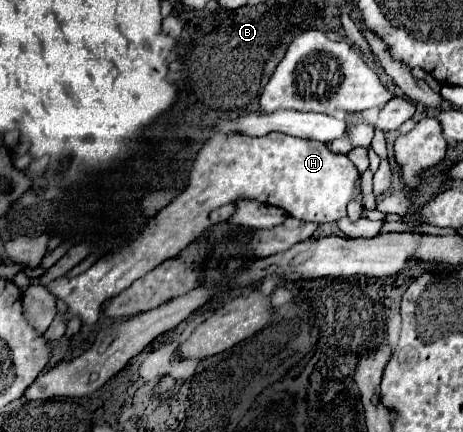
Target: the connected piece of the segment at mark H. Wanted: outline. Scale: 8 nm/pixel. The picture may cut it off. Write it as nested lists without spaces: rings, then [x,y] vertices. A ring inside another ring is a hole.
[[[217,133],[207,139],[197,153],[185,191],[159,211],[137,241],[119,253],[99,259],[85,273],[73,279],[59,277],[45,287],[49,287],[67,305],[67,311],[59,315],[63,323],[79,317],[81,323],[93,325],[99,319],[99,309],[107,299],[119,295],[135,279],[143,277],[165,259],[175,257],[195,237],[207,231],[213,225],[209,220],[209,213],[213,209],[245,197],[283,207],[289,215],[303,221],[329,223],[347,217],[345,209],[349,201],[363,201],[357,183],[357,167],[345,155],[333,153],[327,143],[291,137],[285,133],[267,133],[265,137],[249,137],[241,133],[231,133],[225,137]]]

